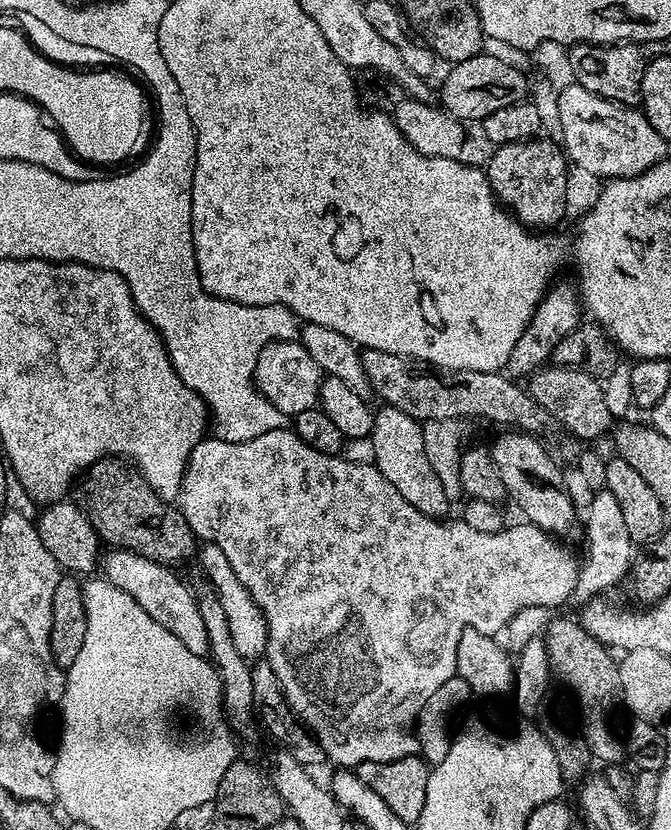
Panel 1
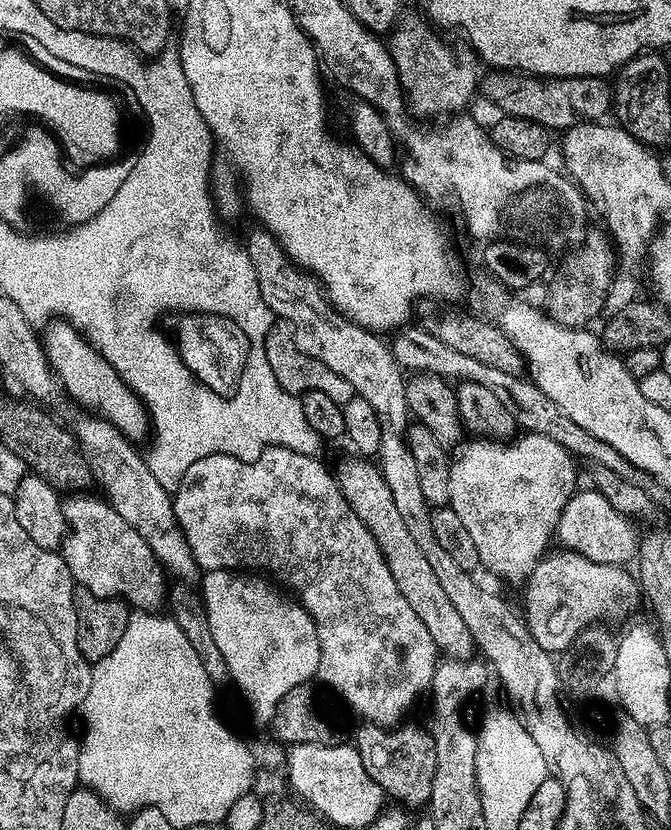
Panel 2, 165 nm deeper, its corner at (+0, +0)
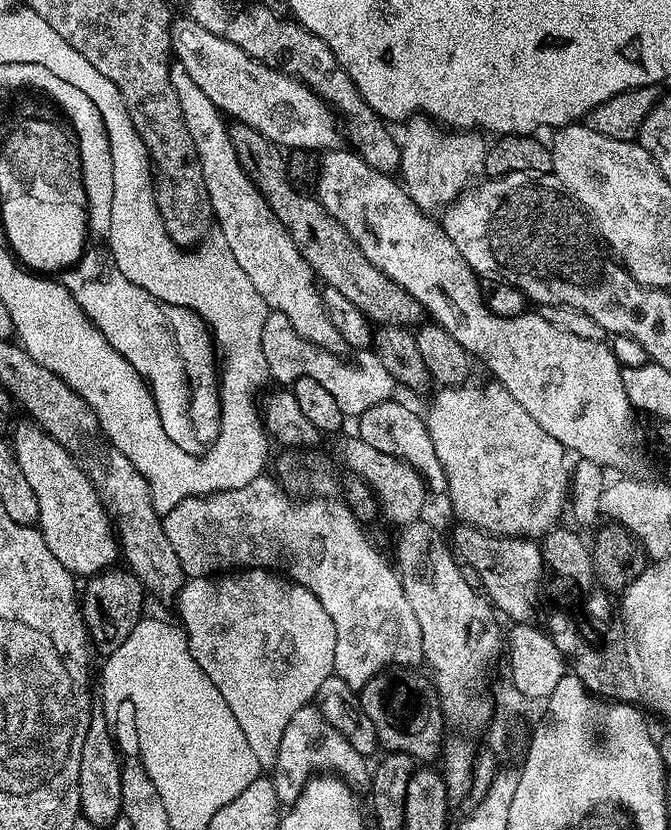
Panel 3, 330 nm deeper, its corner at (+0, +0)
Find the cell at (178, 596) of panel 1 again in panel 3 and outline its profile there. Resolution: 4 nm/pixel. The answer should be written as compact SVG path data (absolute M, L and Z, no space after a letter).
M27 423L18 425L16 429L14 427L11 429L10 443L12 455L15 456L22 474L26 474L26 482L30 482L31 488L34 489L34 496L38 498L40 514L38 527L42 538L46 538L46 546L50 546L50 554L54 554L54 558L58 558L58 562L62 562L62 566L66 566L66 570L70 570L73 576L77 578L96 576L113 567L121 555L112 517L104 509L100 493L96 491L91 475L80 469L79 462L68 453L71 451L65 445L59 444L39 424Z

